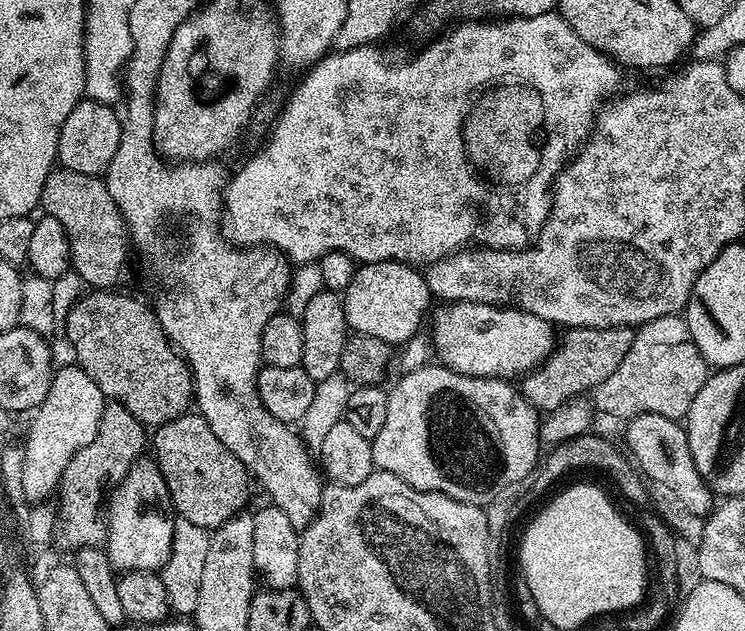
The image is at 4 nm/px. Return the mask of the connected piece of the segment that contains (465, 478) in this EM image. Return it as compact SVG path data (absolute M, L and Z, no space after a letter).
M429 362L423 368L415 368L412 372L404 372L401 380L393 388L387 389L388 408L386 423L382 425L380 433L372 439L372 463L379 471L389 472L402 482L414 486L423 492L437 492L467 504L488 505L496 494L501 493L506 486L514 486L520 481L527 481L533 475L538 461L541 459L542 441L540 438L541 413L530 403L525 396L521 396L517 385L499 376L467 376L458 374L453 368L446 368L439 362Z

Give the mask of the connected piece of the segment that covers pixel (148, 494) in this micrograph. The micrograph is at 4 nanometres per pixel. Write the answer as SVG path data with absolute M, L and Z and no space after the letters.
M155 459L135 460L126 478L122 478L122 482L112 489L106 500L106 523L106 553L113 569L121 573L163 569L172 553L176 520L168 487Z

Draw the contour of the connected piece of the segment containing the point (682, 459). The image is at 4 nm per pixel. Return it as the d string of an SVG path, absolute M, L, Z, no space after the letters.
M638 414L627 421L622 440L623 443L628 443L626 448L636 468L652 484L656 483L665 493L675 493L686 509L693 514L704 518L711 513L714 507L714 493L702 478L702 474L698 474L698 466L694 466L688 430L683 423L662 418L662 414Z

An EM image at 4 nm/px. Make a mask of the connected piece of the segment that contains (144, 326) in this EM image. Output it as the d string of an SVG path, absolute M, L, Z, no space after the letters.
M92 290L87 294L68 312L68 340L76 351L75 363L94 378L105 398L126 406L140 424L159 426L185 415L194 400L192 369L165 334L155 311L132 296L123 296L120 290Z

